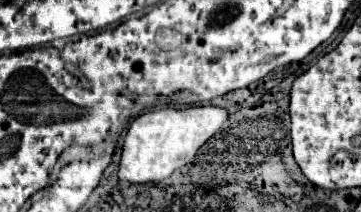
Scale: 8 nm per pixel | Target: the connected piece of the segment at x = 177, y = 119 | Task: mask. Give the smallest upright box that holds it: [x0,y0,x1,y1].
[118,107,228,183]

